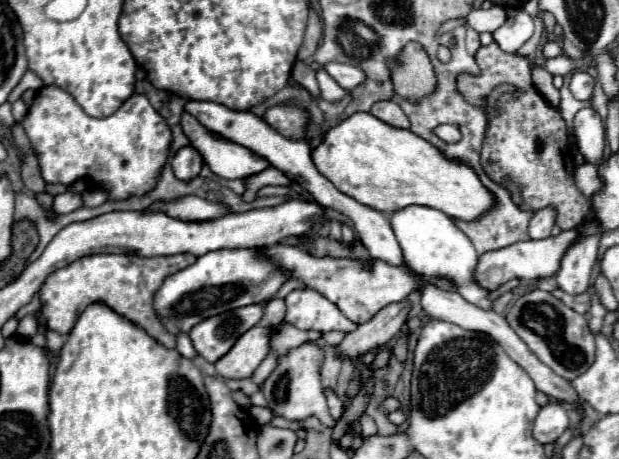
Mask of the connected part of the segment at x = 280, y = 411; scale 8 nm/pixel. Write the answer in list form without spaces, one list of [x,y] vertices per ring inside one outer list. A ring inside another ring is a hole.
[[[303,343],[295,349],[289,349],[285,355],[277,359],[277,367],[261,387],[269,407],[275,409],[275,415],[285,417],[289,421],[303,421],[315,415],[323,425],[333,425],[333,419],[327,409],[323,385],[319,379],[321,365],[323,365],[323,349],[313,343]]]

